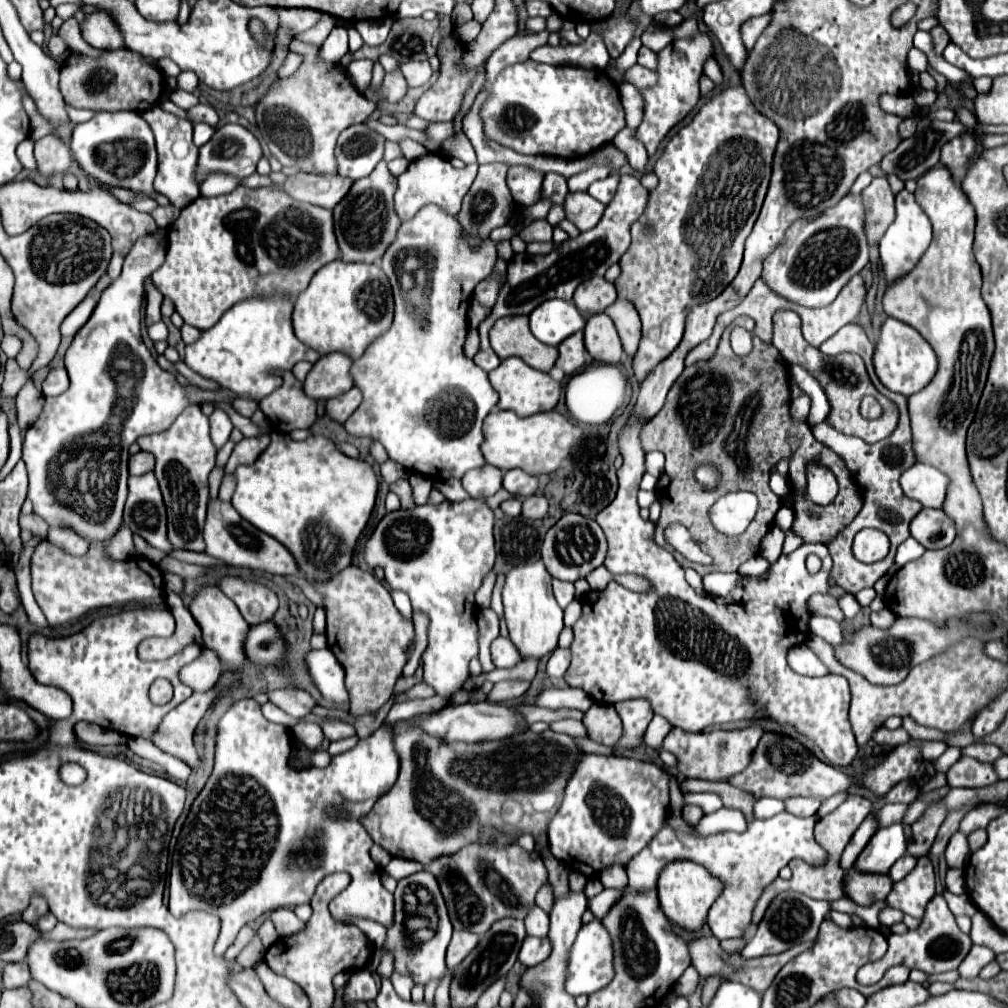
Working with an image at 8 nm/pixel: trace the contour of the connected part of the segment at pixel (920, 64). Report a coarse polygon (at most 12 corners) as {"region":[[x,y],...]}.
{"region":[[919,49],[909,51],[909,69],[921,73],[928,68],[926,55]]}

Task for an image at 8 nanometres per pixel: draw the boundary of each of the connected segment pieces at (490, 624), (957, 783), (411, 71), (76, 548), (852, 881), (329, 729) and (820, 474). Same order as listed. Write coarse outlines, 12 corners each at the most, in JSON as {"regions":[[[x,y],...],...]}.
{"regions":[[[491,607],[479,611],[479,659],[493,671],[489,645],[499,635],[499,617]],[[963,755],[949,769],[951,787],[999,781],[993,765]],[[429,61],[401,65],[409,87],[421,87],[431,79]],[[49,527],[47,539],[71,555],[89,543],[69,527]],[[849,869],[845,887],[861,907],[887,899],[889,875]],[[340,721],[320,726],[330,742],[356,735],[352,725]],[[821,463],[807,467],[805,499],[827,505],[837,495],[837,479]]]}

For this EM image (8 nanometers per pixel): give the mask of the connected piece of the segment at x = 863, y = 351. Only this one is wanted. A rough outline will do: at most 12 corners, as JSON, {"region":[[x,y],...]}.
{"region":[[849,323],[821,347],[827,355],[853,351],[863,357],[873,385],[887,391],[873,373],[873,343]]}

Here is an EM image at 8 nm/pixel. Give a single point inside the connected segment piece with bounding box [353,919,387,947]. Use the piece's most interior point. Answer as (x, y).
(375, 932)

